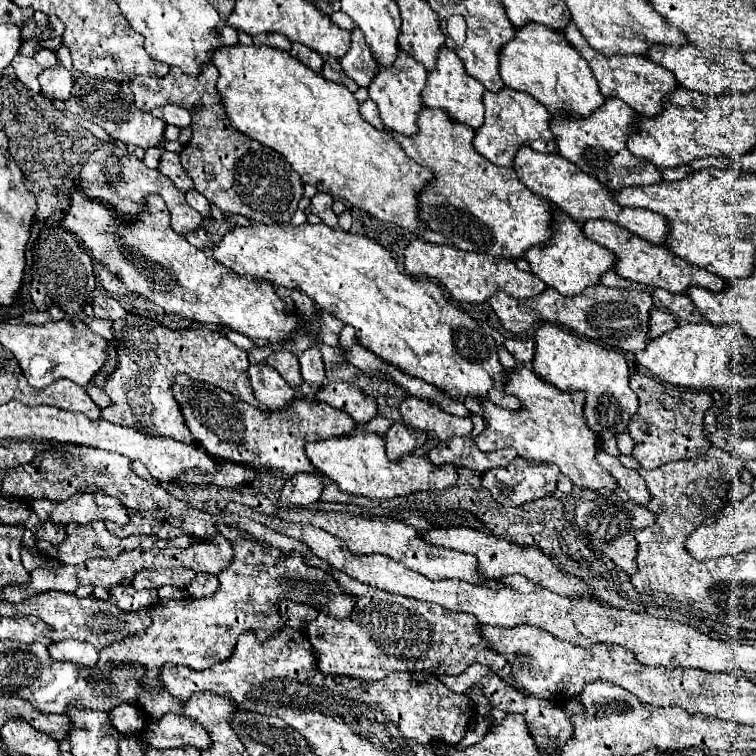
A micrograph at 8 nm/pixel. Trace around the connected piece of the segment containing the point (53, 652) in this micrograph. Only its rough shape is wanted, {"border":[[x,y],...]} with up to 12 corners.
{"border":[[64,639],[50,643],[54,661],[70,661],[84,667],[96,663],[90,643]]}

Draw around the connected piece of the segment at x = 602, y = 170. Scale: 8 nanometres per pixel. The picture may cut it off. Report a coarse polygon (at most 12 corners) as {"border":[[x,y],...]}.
{"border":[[616,97],[550,117],[556,151],[610,191],[662,181],[626,149],[636,113]]}

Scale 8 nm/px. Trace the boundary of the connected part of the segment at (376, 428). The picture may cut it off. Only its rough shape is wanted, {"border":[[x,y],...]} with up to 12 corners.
{"border":[[374,417],[364,429],[384,435],[390,429],[390,419]]}

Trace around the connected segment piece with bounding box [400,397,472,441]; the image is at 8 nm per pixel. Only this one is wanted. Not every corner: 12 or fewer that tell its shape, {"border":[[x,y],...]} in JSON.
{"border":[[426,399],[400,405],[404,423],[434,431],[440,441],[470,435],[472,421],[444,413]]}

